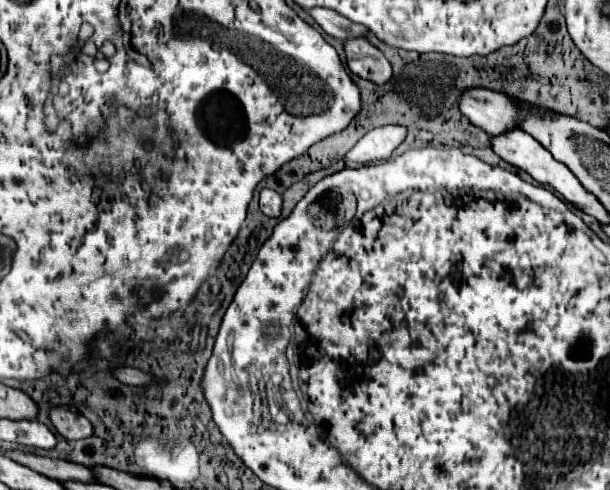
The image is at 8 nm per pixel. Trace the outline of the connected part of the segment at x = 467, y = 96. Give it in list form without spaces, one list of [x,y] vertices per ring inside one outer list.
[[[467,88],[459,94],[457,102],[461,114],[469,118],[473,126],[485,130],[489,136],[515,128],[517,120],[523,116],[513,98],[489,88]]]

